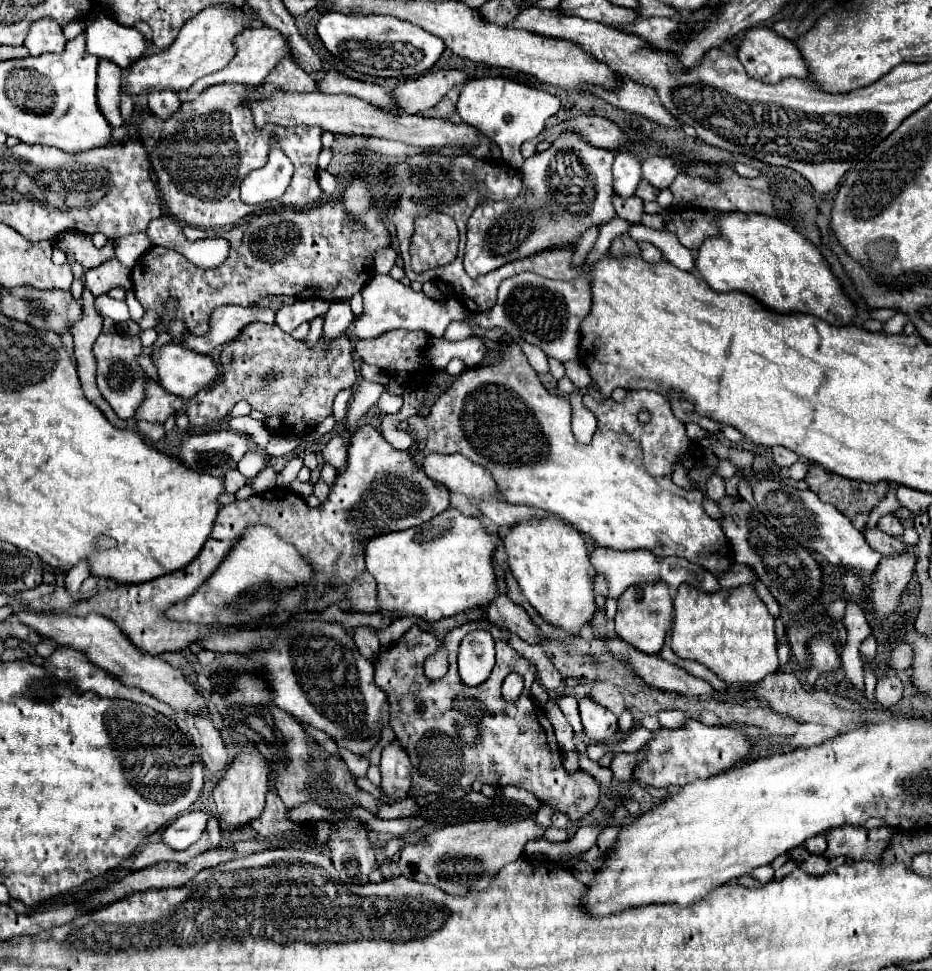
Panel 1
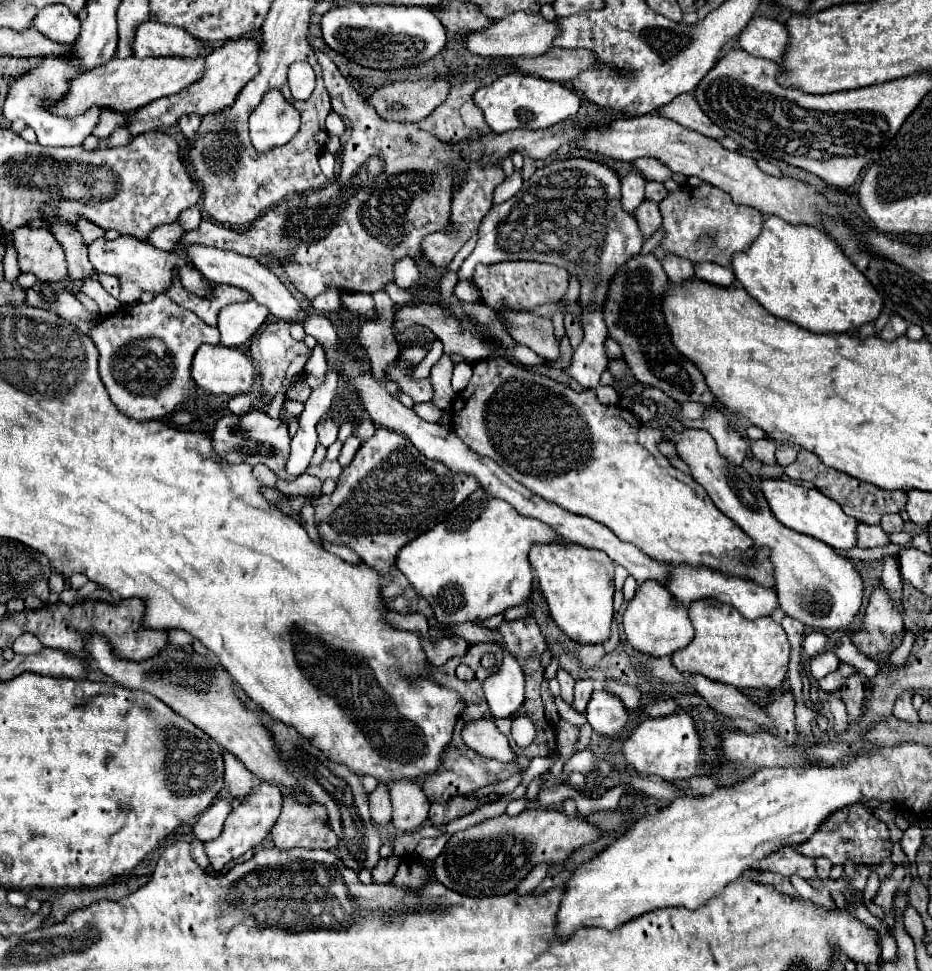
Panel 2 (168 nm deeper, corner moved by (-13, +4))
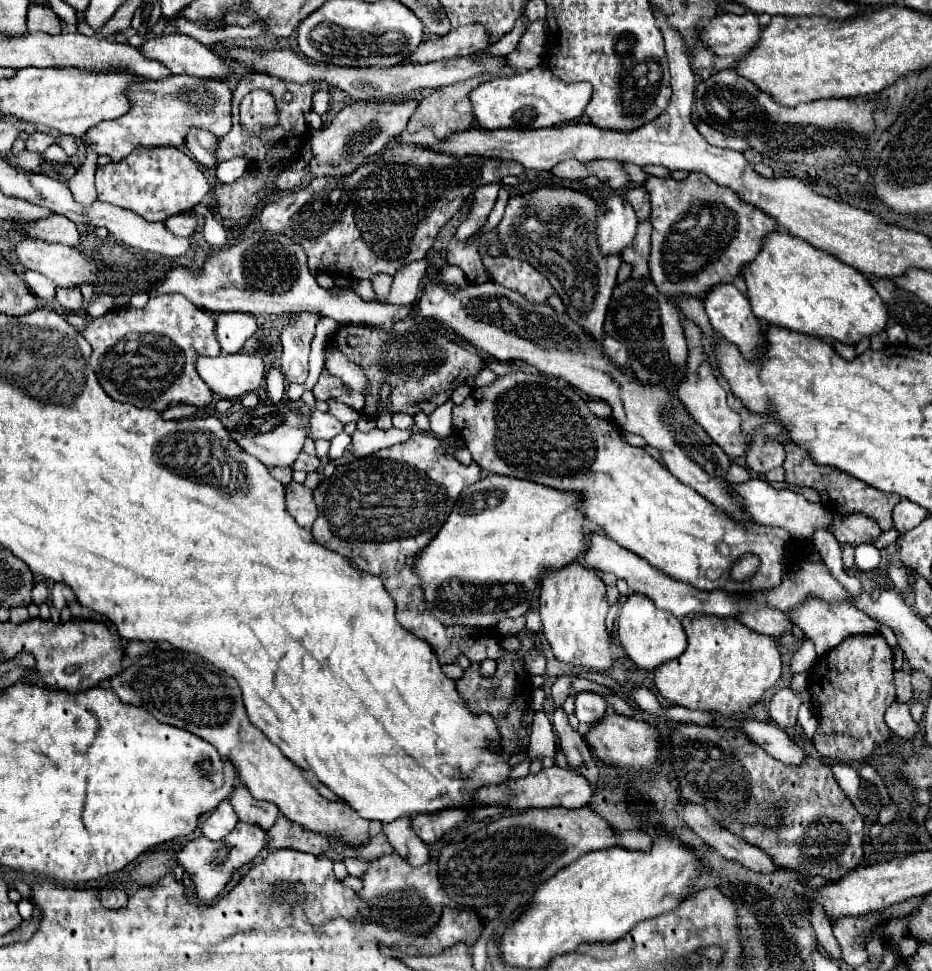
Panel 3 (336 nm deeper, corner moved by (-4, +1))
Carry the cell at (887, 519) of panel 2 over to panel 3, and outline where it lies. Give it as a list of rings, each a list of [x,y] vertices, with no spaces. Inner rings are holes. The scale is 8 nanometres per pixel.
[[[850,513],[850,515],[834,515],[832,521],[832,535],[838,539],[840,545],[860,545],[872,543],[882,531],[878,523],[864,513]]]

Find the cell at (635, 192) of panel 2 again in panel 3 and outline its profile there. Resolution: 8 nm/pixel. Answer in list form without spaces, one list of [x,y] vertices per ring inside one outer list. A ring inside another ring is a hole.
[[[612,195],[596,209],[596,243],[602,255],[620,255],[636,235],[638,219],[634,209],[620,197]]]

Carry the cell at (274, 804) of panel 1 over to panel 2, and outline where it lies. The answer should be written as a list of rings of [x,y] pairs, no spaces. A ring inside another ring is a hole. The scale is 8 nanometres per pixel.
[[[283,796],[283,810],[271,828],[271,838],[279,850],[337,848],[335,832],[327,824],[327,810],[319,804],[301,804],[291,796]]]

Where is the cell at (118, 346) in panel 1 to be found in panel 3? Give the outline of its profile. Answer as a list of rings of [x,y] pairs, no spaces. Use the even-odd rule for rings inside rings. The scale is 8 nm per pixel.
[[[176,293],[176,295],[150,297],[150,301],[142,309],[134,309],[130,305],[110,309],[106,315],[92,319],[88,327],[82,331],[82,335],[94,349],[90,365],[98,377],[98,383],[102,385],[106,395],[112,397],[114,401],[132,403],[140,409],[164,411],[180,403],[202,409],[214,399],[210,387],[196,373],[196,359],[200,355],[206,357],[220,355],[220,345],[216,339],[216,317],[206,309],[198,309],[184,295]]]

